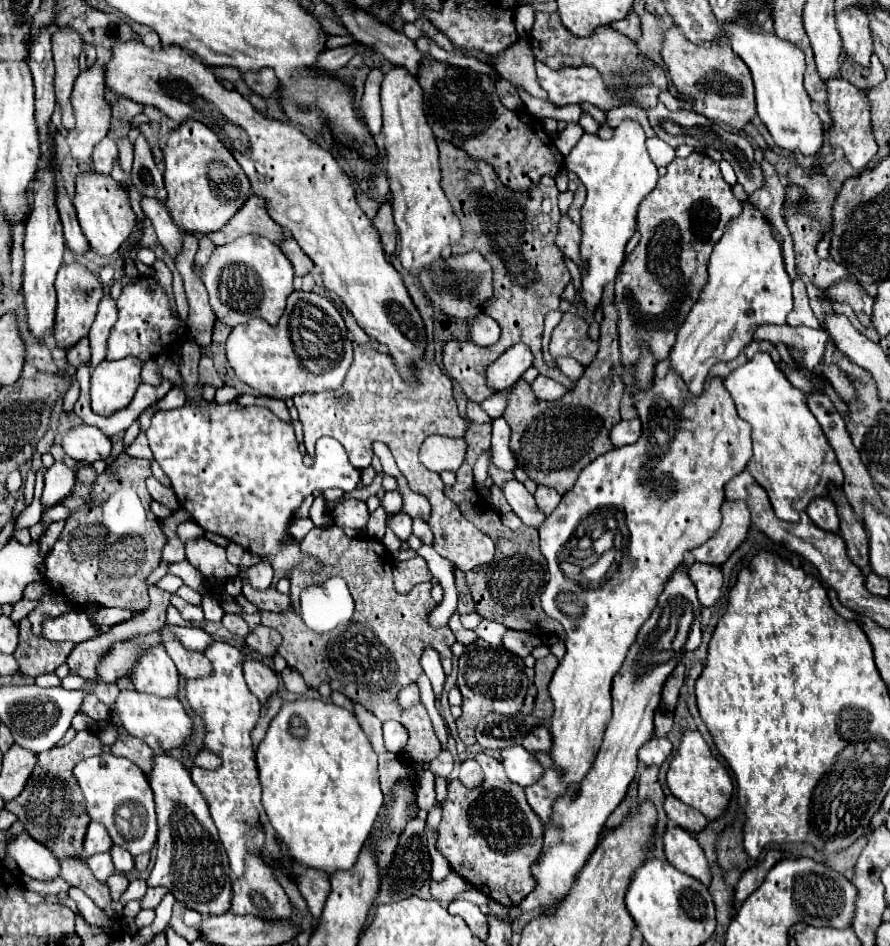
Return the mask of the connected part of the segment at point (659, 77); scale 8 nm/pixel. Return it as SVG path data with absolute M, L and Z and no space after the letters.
M538 11L532 33L530 33L530 45L532 45L534 57L540 59L542 63L546 63L550 69L582 67L582 65L596 67L602 73L604 81L610 87L616 87L616 93L620 93L624 97L632 97L642 107L656 105L660 91L664 91L668 87L666 73L656 63L642 57L638 53L636 45L628 37L620 35L618 31L614 31L608 25L596 27L592 31L592 35L588 35L588 37L576 37L562 25L558 13Z

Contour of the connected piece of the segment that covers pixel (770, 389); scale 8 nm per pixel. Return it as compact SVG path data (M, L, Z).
M758 353L722 377L722 383L732 395L738 415L752 427L754 453L746 467L748 473L766 489L778 519L798 521L798 513L814 497L828 493L828 483L842 485L844 479L820 423L806 405L806 395L786 379L768 353Z

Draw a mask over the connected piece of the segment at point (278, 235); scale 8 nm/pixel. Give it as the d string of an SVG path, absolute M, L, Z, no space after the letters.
M258 195L248 197L248 201L242 205L240 211L236 211L236 215L232 217L232 221L228 221L228 225L224 225L224 229L216 231L216 233L208 233L206 237L210 237L212 243L216 245L226 245L232 243L234 239L242 237L242 235L260 235L266 237L274 243L280 243L282 239L288 237L288 233L284 233L284 229L280 229L280 225L276 225L276 221L272 221L264 209L264 199Z

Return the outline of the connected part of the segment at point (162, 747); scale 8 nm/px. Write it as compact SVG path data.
M122 689L110 713L120 719L122 727L130 735L142 739L154 751L170 751L174 747L180 747L188 739L192 729L192 721L178 699L164 699L150 693L140 693L136 689Z

